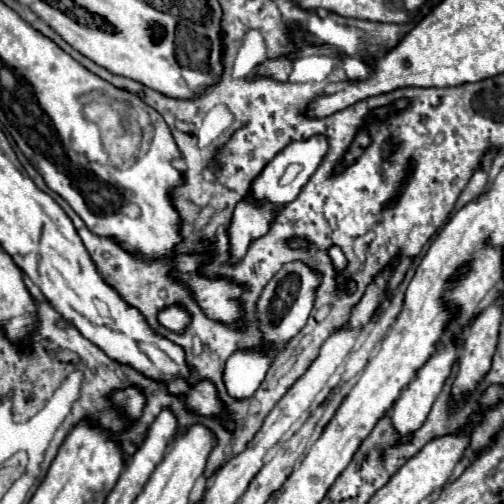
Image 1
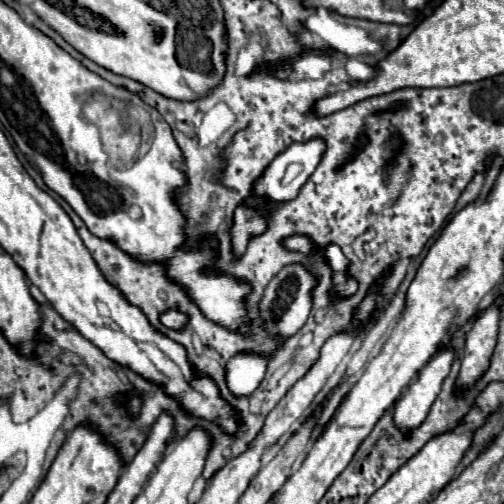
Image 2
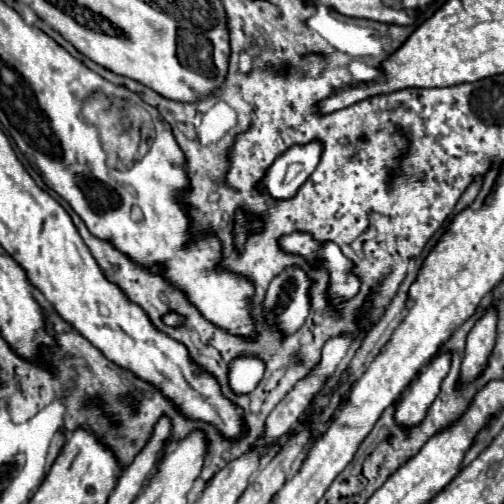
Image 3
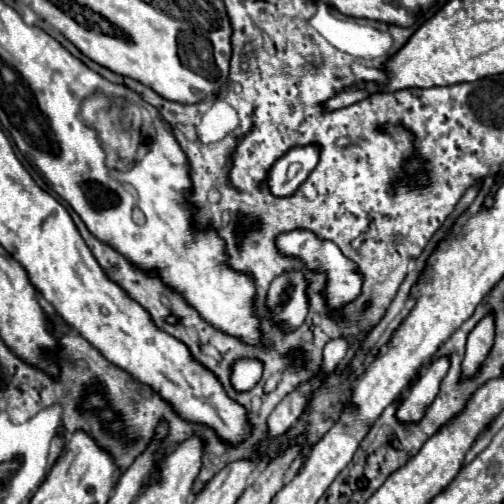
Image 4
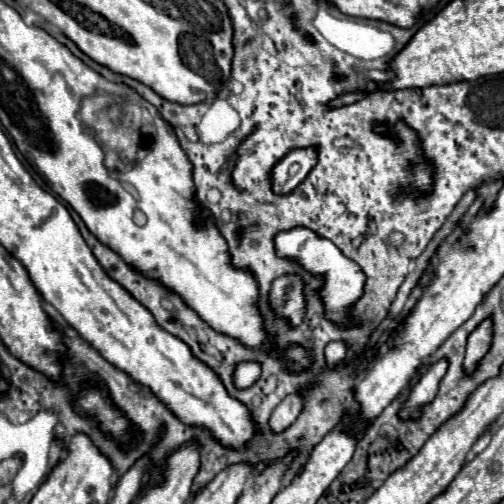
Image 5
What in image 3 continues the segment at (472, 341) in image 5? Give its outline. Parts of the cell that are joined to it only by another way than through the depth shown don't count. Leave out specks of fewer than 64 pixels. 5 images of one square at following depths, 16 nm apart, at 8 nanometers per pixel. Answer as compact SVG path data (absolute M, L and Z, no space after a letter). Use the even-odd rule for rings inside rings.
M490 308L470 330L466 338L466 350L462 360L462 382L474 380L482 368L486 366L486 360L494 348L496 340L496 310Z

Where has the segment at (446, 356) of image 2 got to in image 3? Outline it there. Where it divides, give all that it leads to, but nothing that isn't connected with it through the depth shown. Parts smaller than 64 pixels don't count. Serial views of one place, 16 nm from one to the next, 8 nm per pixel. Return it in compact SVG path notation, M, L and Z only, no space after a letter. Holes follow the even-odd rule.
M440 354L432 358L430 364L426 364L420 370L416 382L412 382L408 390L402 392L394 414L400 426L416 426L424 420L426 410L438 396L440 384L450 370L450 360L452 360L450 354Z

